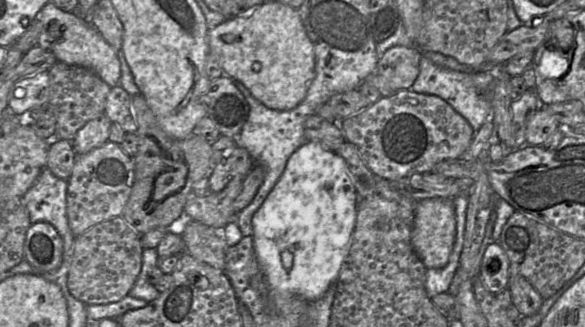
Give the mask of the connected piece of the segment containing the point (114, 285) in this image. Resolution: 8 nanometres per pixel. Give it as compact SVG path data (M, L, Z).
M122 216L100 222L74 240L68 272L70 293L86 305L108 304L128 295L142 267L141 235Z

